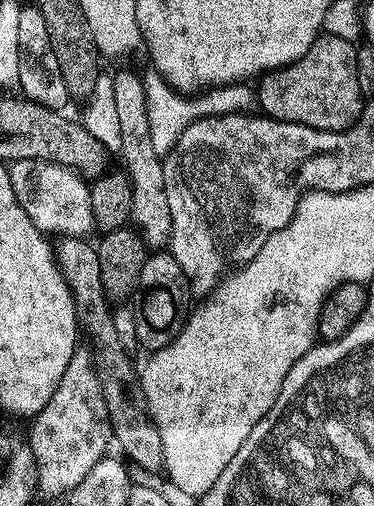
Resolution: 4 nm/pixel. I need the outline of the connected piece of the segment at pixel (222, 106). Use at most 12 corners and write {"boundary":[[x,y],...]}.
{"boundary":[[144,72],[151,142],[162,157],[195,121],[241,113],[245,83],[182,93]]}

